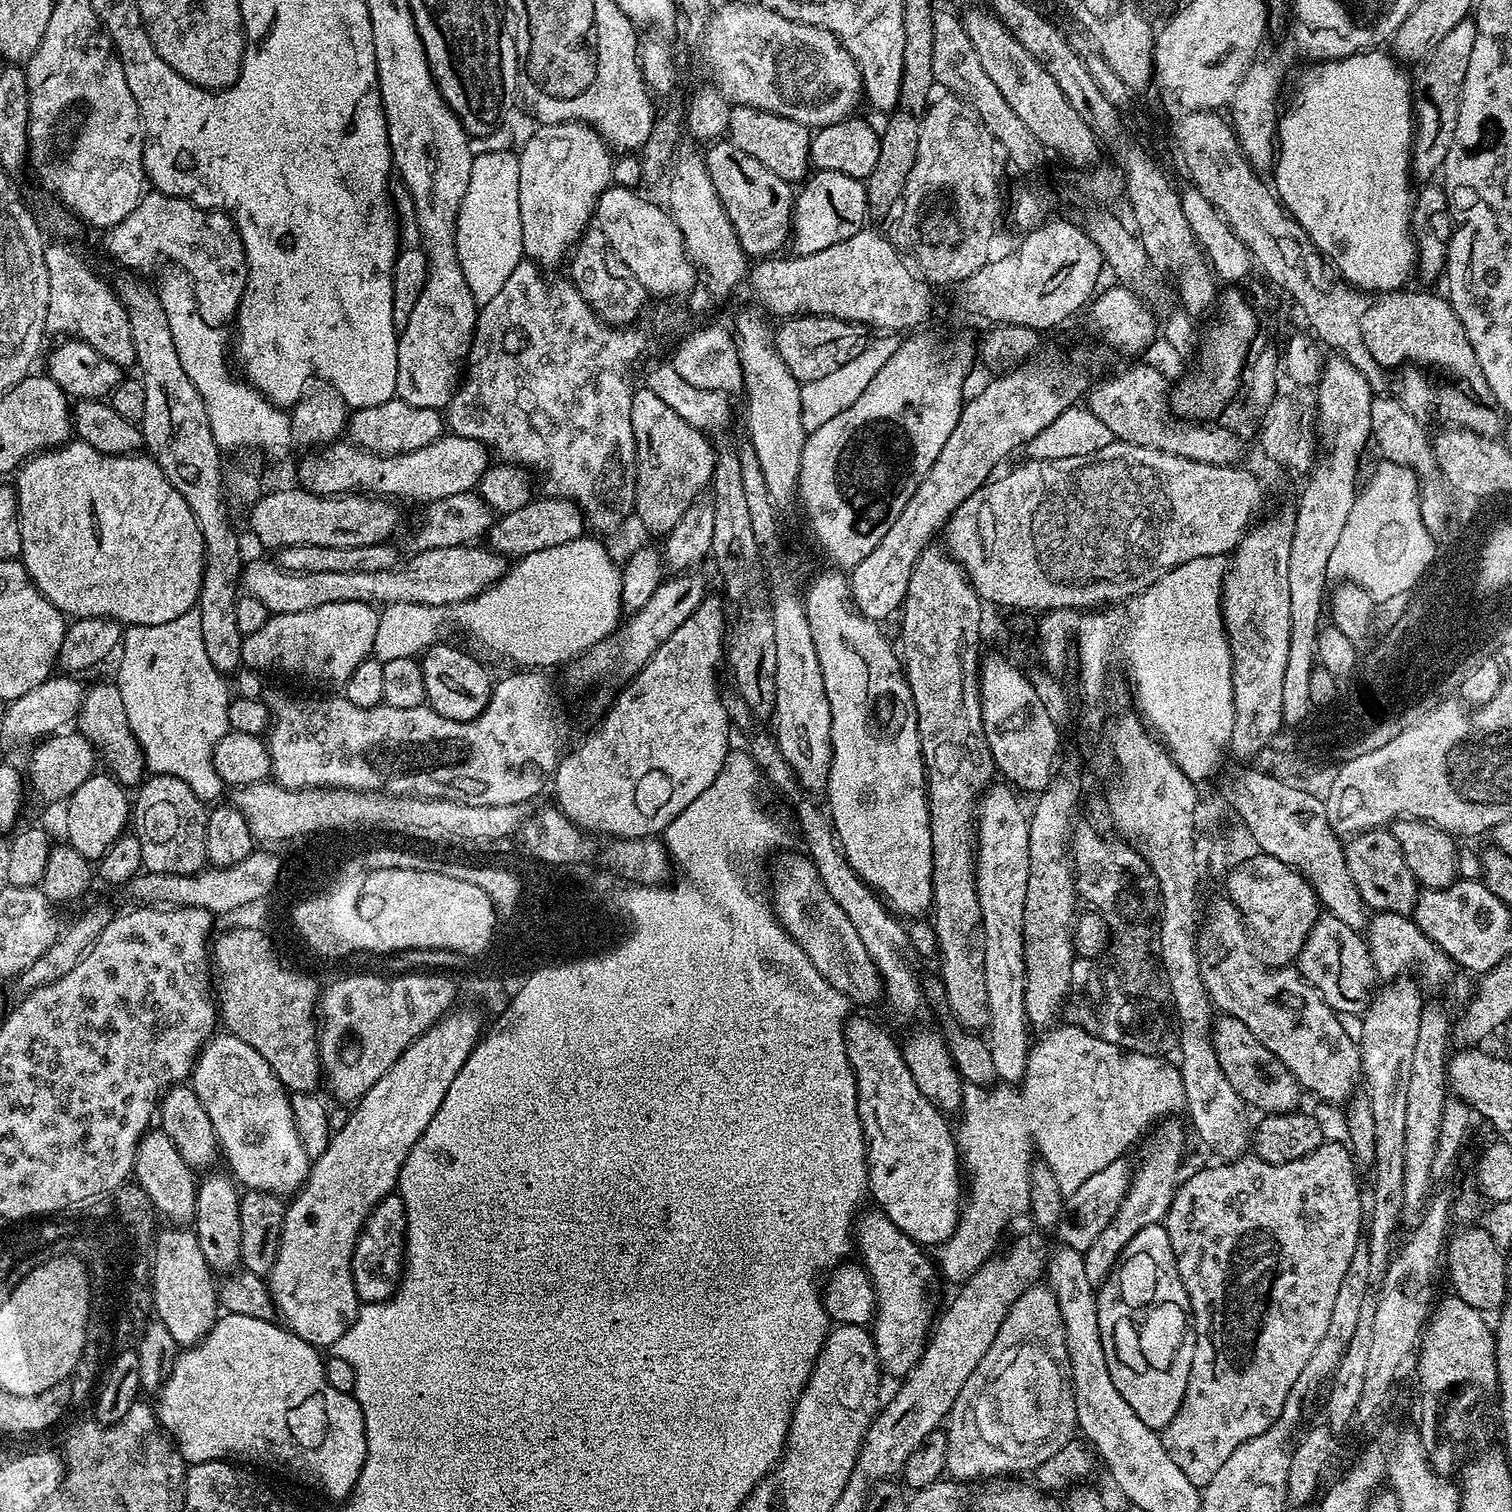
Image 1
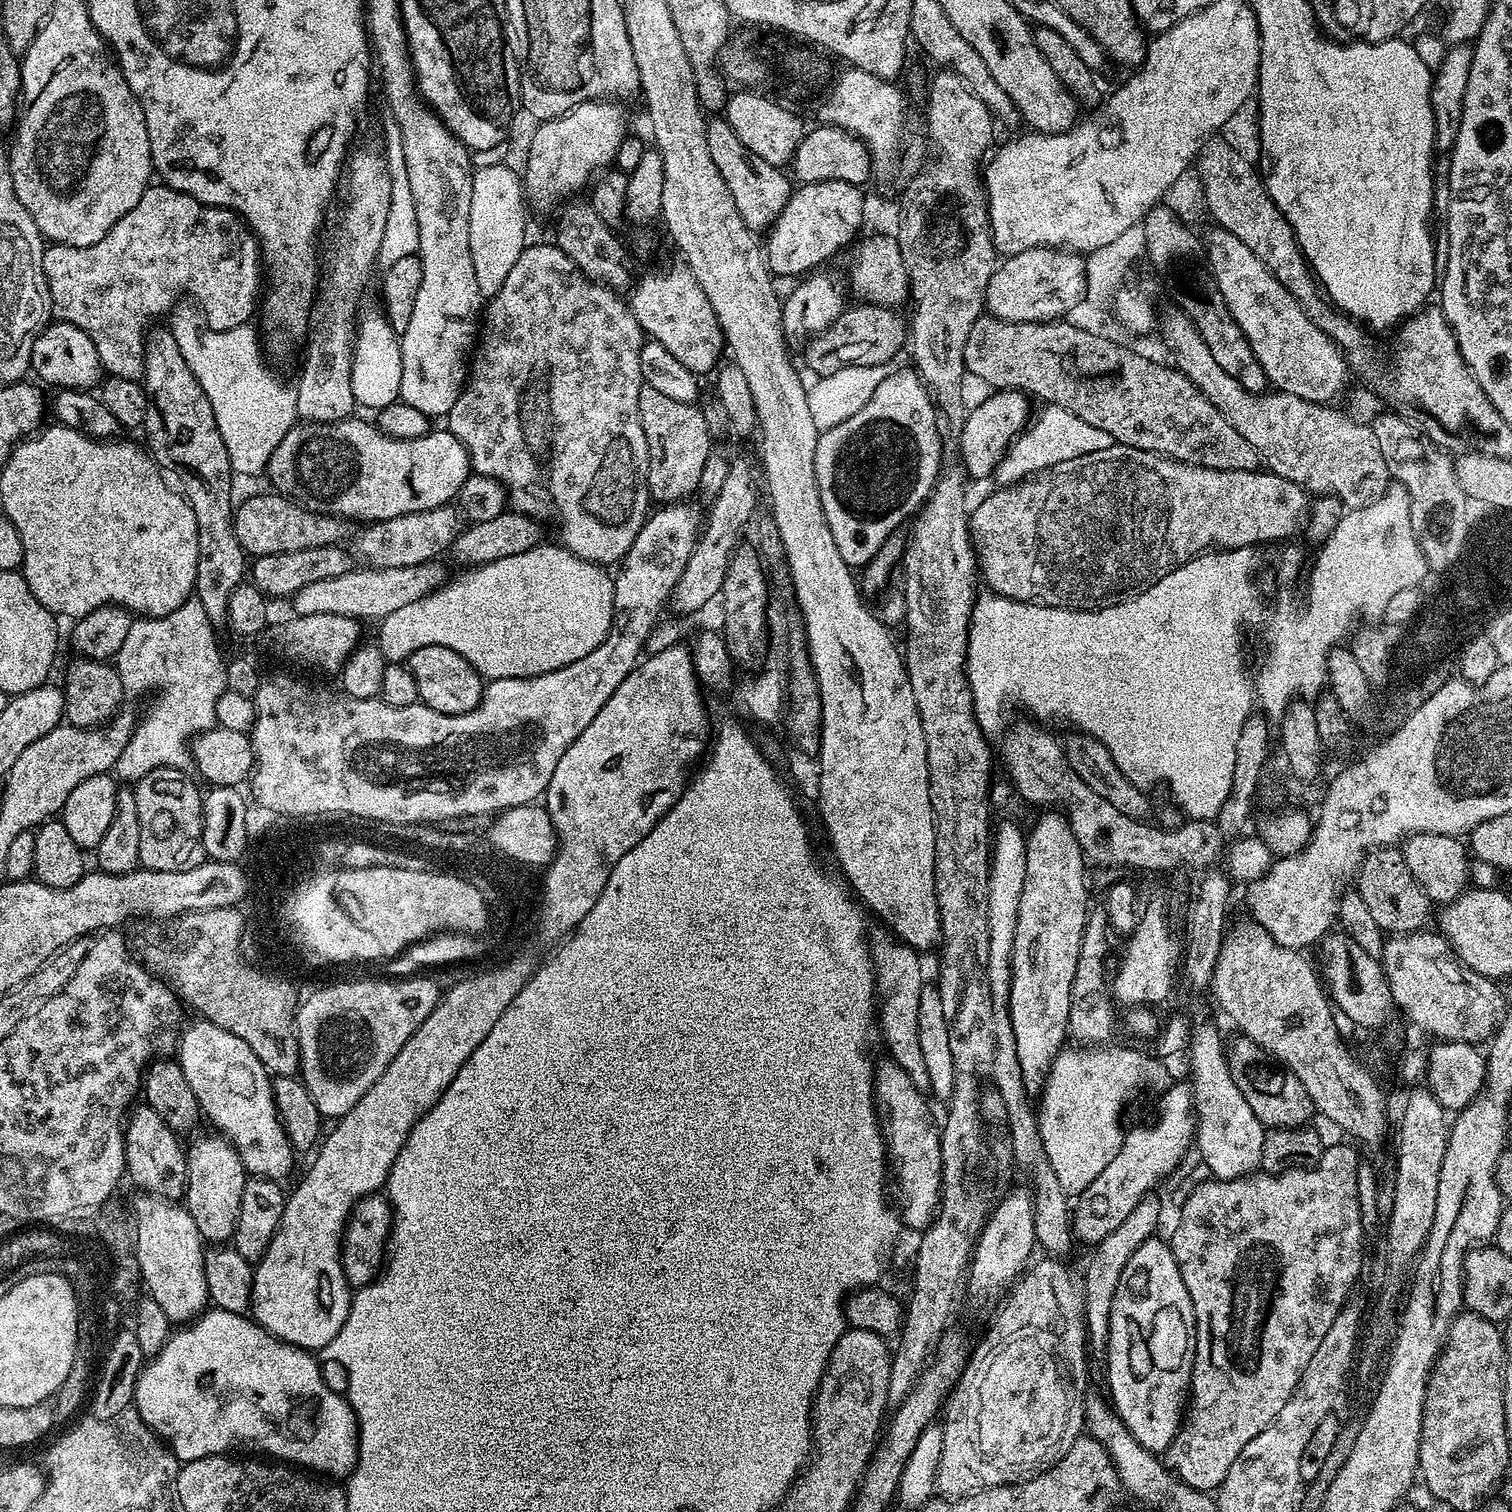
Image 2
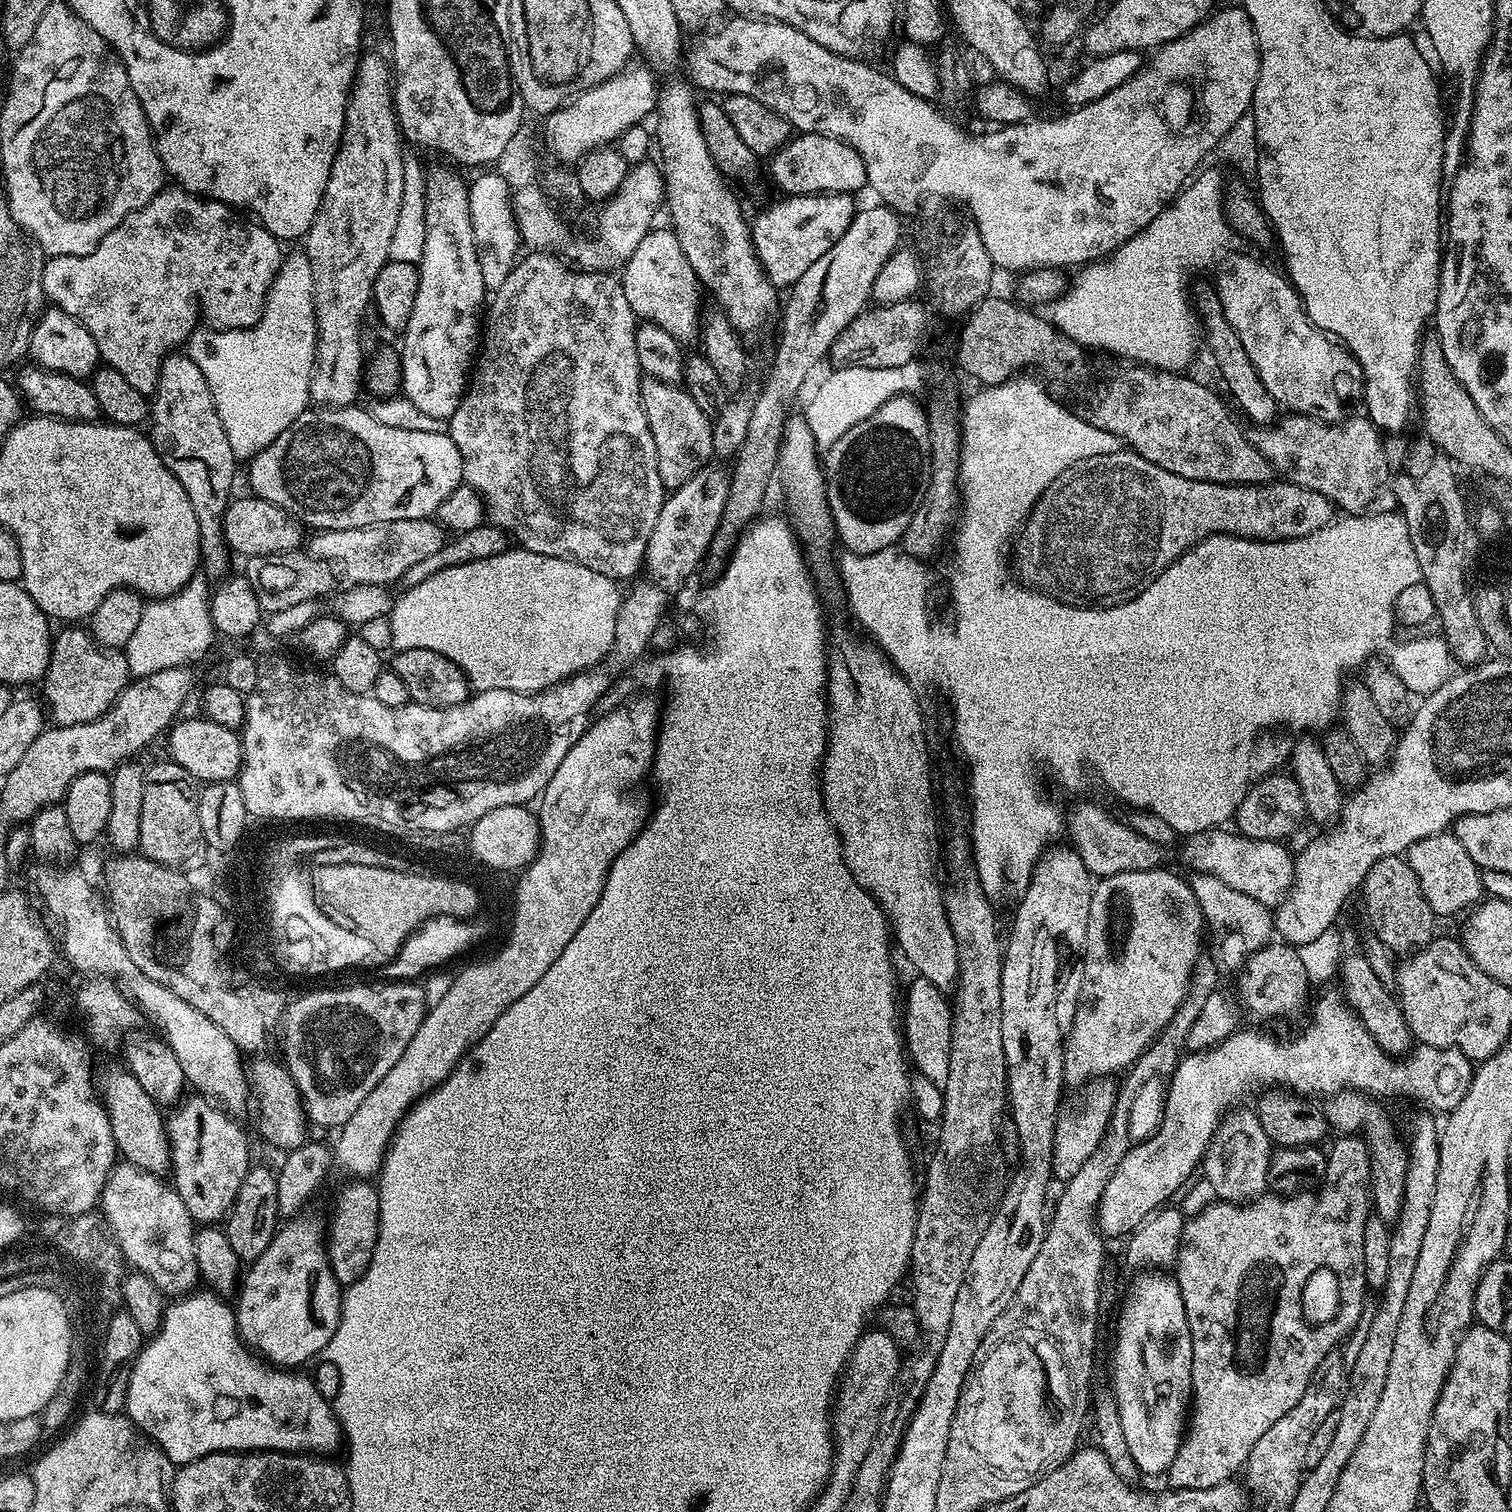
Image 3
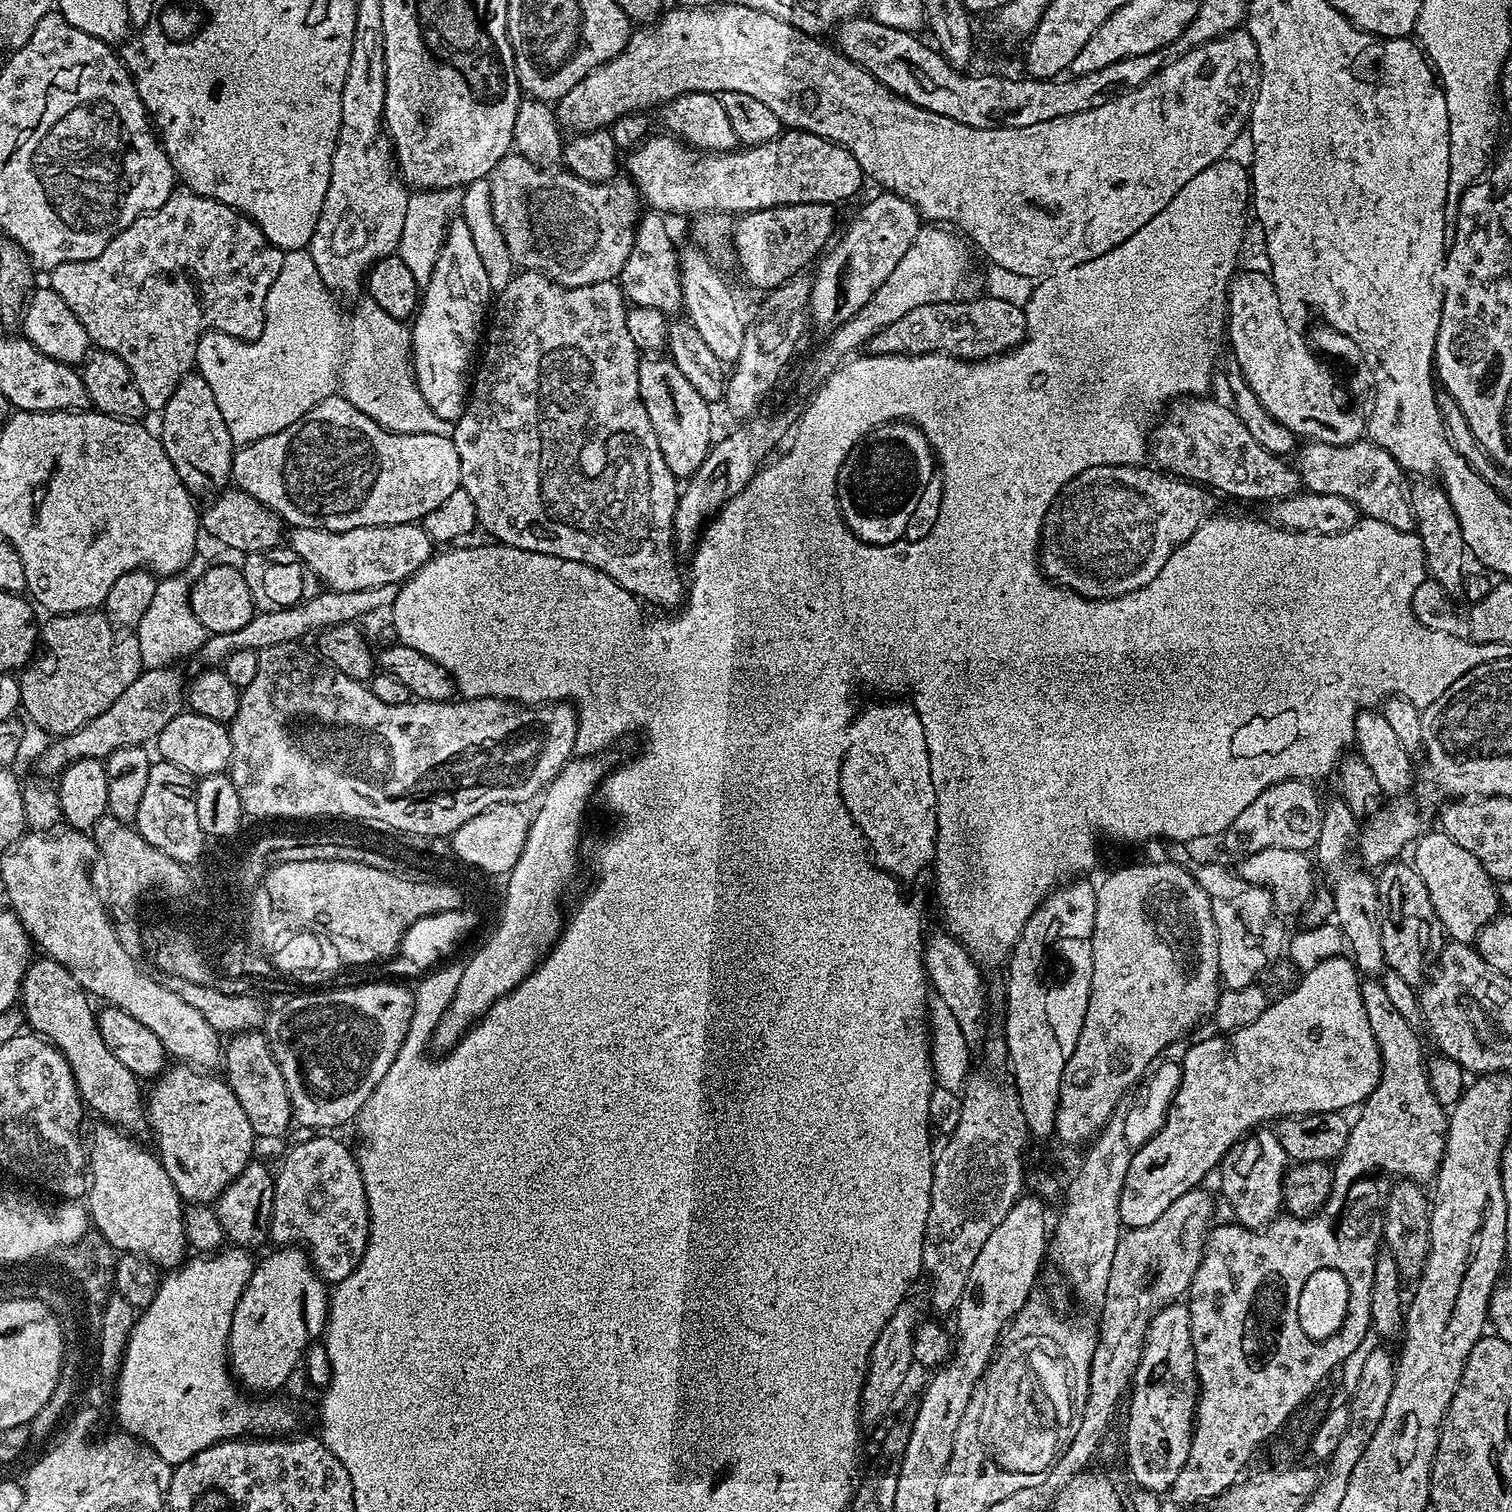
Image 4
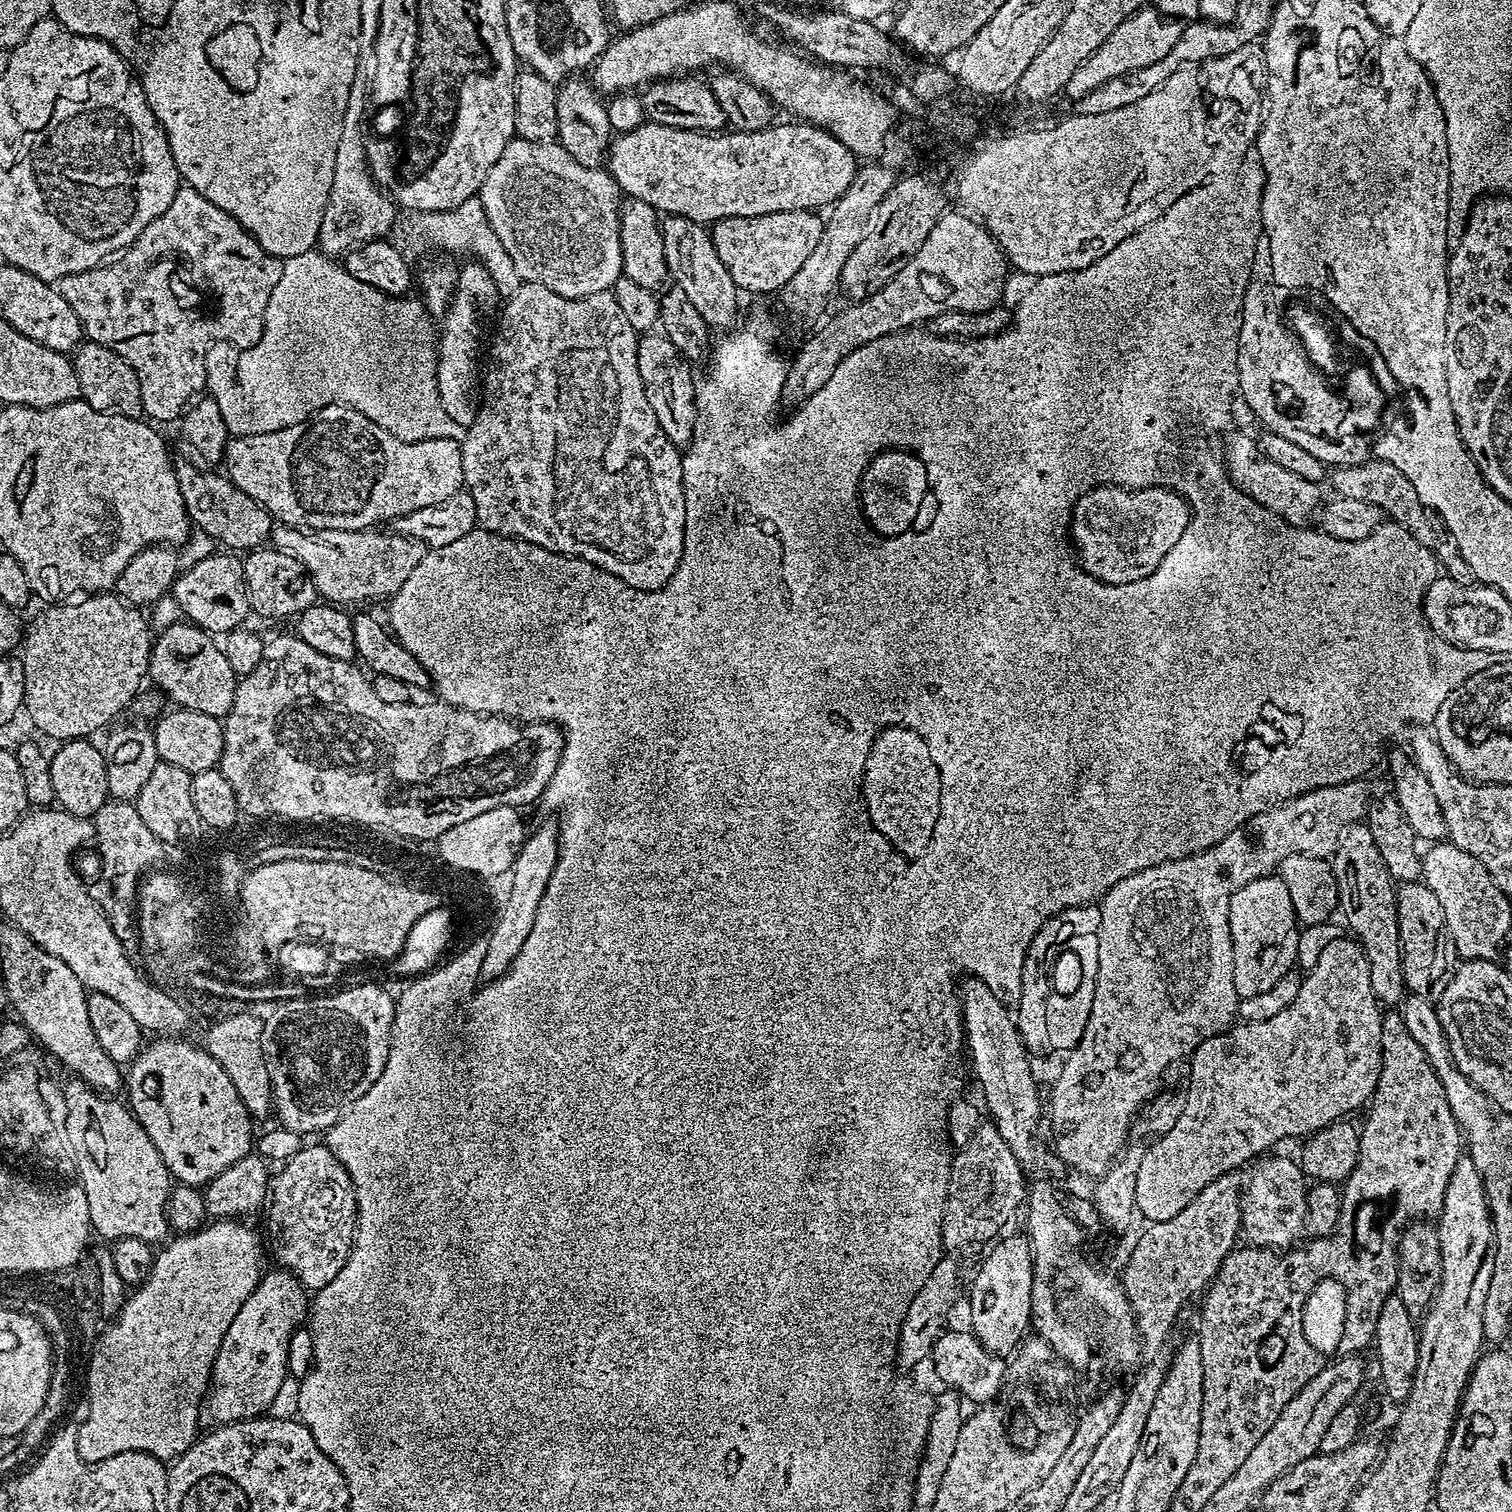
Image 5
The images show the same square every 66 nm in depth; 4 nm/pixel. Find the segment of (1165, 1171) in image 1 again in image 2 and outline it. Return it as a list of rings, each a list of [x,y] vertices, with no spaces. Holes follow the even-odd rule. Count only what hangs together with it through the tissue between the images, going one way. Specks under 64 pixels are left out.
[[[1155,1195],[1145,1196],[1144,1201],[1110,1234],[1101,1244],[1095,1245],[1092,1261],[1088,1264],[1088,1273],[1082,1276],[1084,1290],[1084,1323],[1087,1331],[1087,1349],[1090,1360],[1100,1367],[1108,1367],[1108,1331],[1110,1330],[1110,1306],[1114,1306],[1114,1292],[1118,1290],[1118,1282],[1122,1278],[1122,1270],[1126,1270],[1126,1262],[1142,1246],[1144,1240],[1151,1240],[1157,1235],[1156,1227],[1160,1224],[1160,1204]]]

